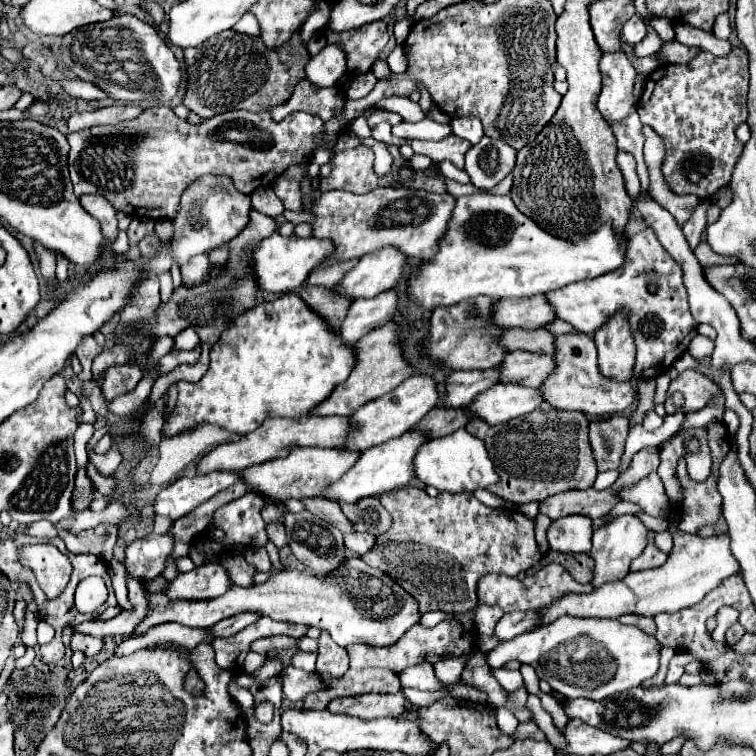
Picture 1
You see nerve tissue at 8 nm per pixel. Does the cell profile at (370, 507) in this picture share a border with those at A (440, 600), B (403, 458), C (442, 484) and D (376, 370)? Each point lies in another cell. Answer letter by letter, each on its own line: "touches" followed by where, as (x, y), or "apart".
A: touches (389, 513)
B: touches (359, 500)
C: apart
D: apart

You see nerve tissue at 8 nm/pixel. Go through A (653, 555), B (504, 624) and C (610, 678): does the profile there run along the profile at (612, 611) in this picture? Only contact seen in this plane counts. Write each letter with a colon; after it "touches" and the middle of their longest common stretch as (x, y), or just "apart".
A: touches (651, 568)
B: touches (539, 617)
C: touches (580, 617)

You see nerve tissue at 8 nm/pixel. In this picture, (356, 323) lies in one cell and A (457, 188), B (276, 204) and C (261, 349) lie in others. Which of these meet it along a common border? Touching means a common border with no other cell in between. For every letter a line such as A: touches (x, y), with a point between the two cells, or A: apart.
A: apart
B: apart
C: touches (343, 340)

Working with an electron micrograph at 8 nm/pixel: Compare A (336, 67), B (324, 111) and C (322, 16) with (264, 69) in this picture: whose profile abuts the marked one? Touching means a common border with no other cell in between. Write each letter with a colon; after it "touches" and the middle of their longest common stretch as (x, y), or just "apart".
A: touches (304, 67)
B: touches (289, 98)
C: touches (300, 39)

